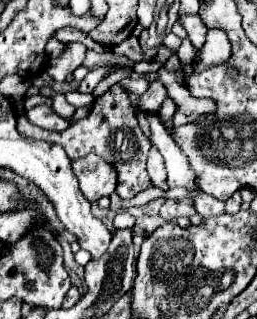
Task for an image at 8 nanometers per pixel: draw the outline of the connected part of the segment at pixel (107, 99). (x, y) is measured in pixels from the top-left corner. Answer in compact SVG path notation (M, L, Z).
M113 84L101 98L97 98L91 104L91 112L85 118L75 120L75 124L71 124L65 132L51 132L51 130L41 130L41 128L33 130L33 124L25 118L25 110L17 118L17 128L23 136L47 140L47 142L63 146L69 160L79 160L79 158L87 156L89 152L95 152L97 156L109 160L109 164L113 164L117 170L117 176L119 176L117 194L123 200L129 200L135 194L153 186L149 180L149 174L147 174L147 154L149 154L151 142L143 136L143 132L137 124L135 110L129 102L129 96L119 84Z

